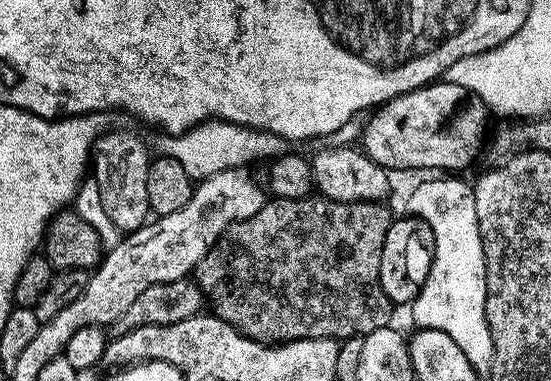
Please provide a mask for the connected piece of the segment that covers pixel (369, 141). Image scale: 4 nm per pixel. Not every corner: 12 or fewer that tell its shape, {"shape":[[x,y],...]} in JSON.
{"shape":[[445,78],[371,115],[387,170],[458,174],[483,151],[486,103]]}

